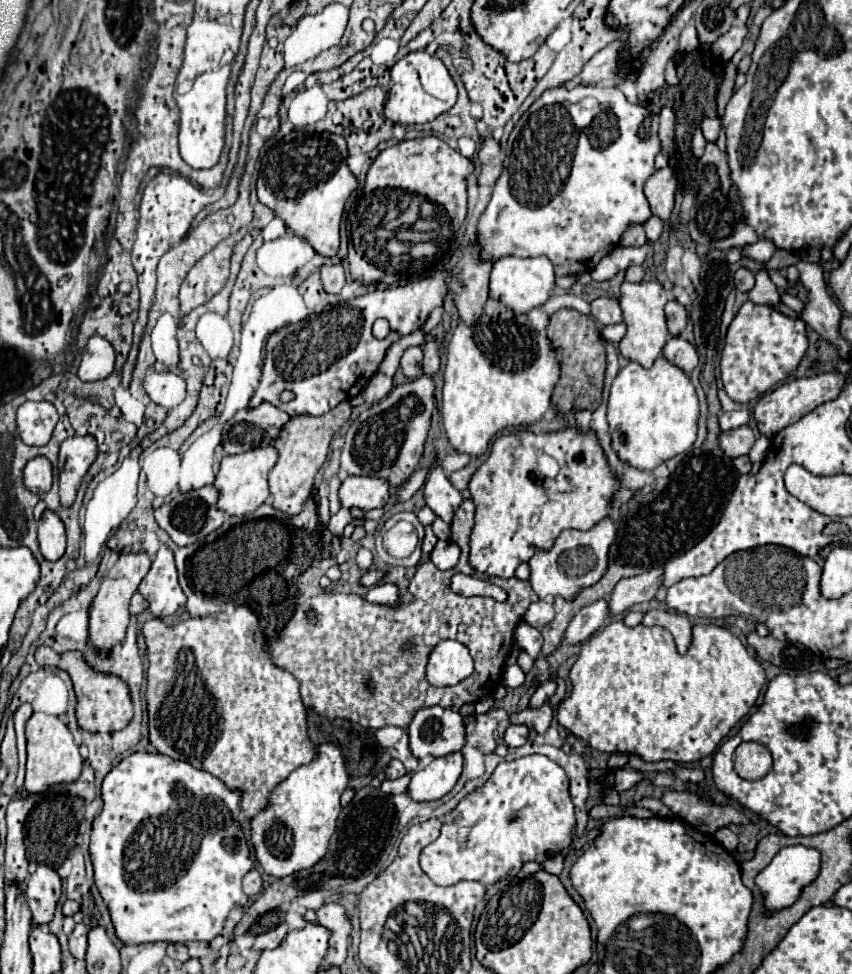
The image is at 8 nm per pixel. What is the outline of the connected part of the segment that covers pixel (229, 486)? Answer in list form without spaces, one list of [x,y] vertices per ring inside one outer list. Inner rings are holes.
[[[265,446],[265,448],[253,448],[243,454],[233,454],[225,456],[219,468],[219,474],[215,478],[215,488],[219,492],[219,510],[223,510],[229,516],[245,516],[255,512],[269,496],[269,486],[267,486],[267,474],[277,462],[277,450],[275,446]]]

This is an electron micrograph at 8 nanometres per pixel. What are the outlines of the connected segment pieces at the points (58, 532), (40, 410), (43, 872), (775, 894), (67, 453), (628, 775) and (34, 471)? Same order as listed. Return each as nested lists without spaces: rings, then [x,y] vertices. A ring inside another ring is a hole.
[[[45,510],[39,520],[39,546],[41,554],[51,562],[65,554],[65,526],[51,510]]]
[[[25,402],[17,410],[17,432],[29,446],[45,446],[51,440],[59,414],[51,402]]]
[[[37,866],[35,874],[27,878],[27,904],[33,914],[33,926],[49,924],[61,896],[61,878],[49,866]]]
[[[787,846],[783,848],[773,860],[771,864],[759,872],[757,876],[757,886],[761,888],[763,896],[765,896],[765,906],[769,910],[779,910],[779,908],[787,908],[791,906],[799,894],[801,894],[801,888],[811,884],[817,874],[819,874],[819,866],[821,866],[821,854],[813,848],[805,848],[805,846]]]
[[[71,436],[61,444],[59,450],[59,496],[61,504],[69,508],[75,502],[77,488],[83,482],[89,466],[97,458],[97,442],[93,436]]]
[[[621,768],[621,770],[615,770],[615,788],[617,788],[619,792],[629,790],[629,788],[635,786],[641,778],[643,778],[643,774],[637,772],[637,770],[633,770],[633,768]]]
[[[37,456],[27,462],[25,466],[25,486],[35,492],[47,492],[53,482],[53,466],[45,456]]]

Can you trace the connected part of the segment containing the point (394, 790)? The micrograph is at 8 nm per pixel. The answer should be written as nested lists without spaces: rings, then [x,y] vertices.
[[[405,774],[405,776],[401,776],[401,778],[397,778],[397,780],[385,780],[383,782],[383,786],[381,786],[381,790],[385,792],[385,794],[401,794],[401,792],[405,792],[407,790],[407,784],[409,784],[409,774]]]

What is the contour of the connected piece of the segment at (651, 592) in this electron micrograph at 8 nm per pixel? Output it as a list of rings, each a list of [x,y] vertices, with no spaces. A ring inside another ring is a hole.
[[[655,568],[651,572],[619,580],[619,584],[615,584],[615,588],[613,588],[613,592],[611,592],[609,600],[607,600],[609,616],[621,614],[627,608],[631,608],[633,604],[653,600],[657,590],[659,590],[661,572],[663,572],[661,568]]]

